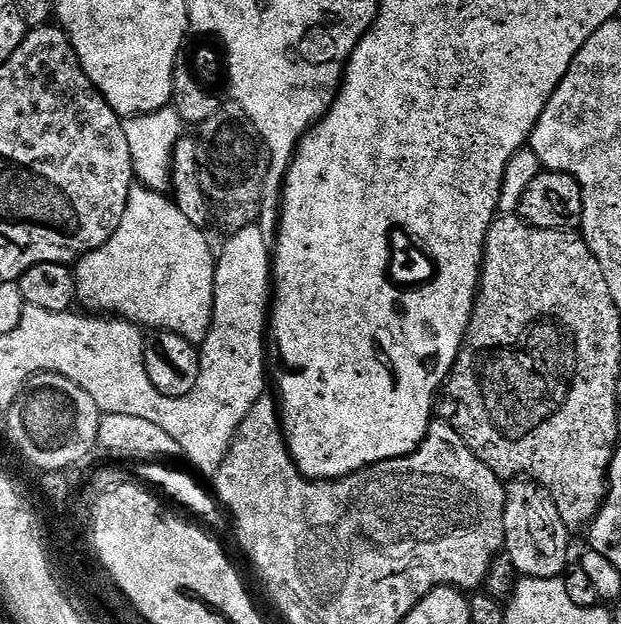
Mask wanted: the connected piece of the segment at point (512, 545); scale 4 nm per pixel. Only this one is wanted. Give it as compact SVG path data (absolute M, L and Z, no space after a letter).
M516 478L506 484L505 549L517 575L521 577L561 577L569 565L570 529L560 517L555 502L545 487L526 478Z

